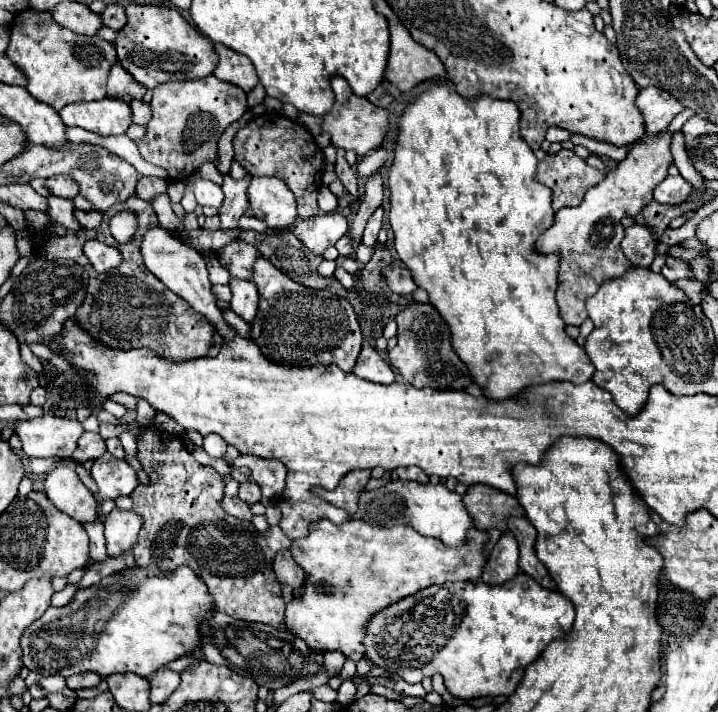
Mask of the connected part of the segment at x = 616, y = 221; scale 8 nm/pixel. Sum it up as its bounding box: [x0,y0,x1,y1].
[538,130,672,326]

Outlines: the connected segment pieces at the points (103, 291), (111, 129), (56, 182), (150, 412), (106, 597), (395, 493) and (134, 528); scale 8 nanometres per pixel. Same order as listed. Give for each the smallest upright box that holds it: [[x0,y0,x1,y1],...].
[[40,194,214,362],[60,98,132,136],[48,176,80,198],[136,399,156,427],[20,568,214,678],[358,480,472,546],[104,508,142,556]]

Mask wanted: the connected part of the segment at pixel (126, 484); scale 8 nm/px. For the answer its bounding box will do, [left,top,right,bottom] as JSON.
[92,452,138,500]

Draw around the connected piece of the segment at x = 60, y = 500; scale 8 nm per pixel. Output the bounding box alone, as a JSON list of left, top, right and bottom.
[44,466,98,524]

